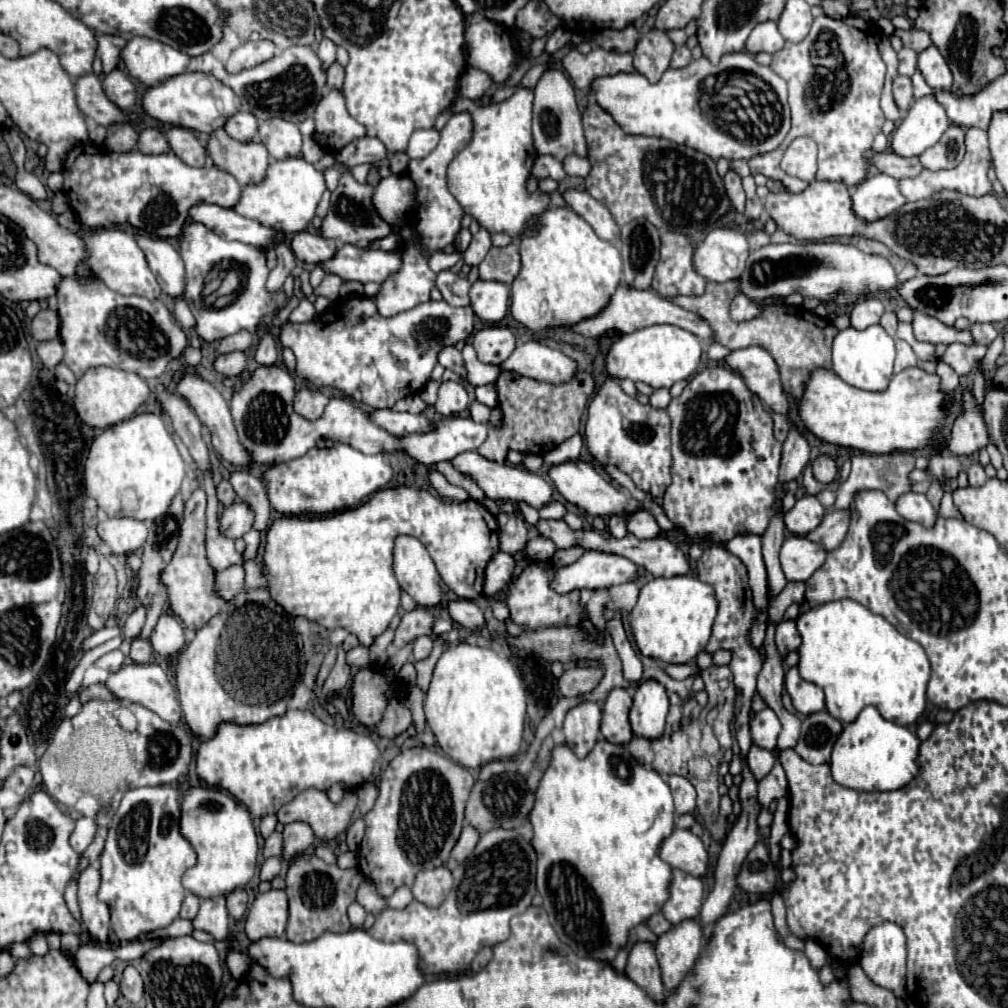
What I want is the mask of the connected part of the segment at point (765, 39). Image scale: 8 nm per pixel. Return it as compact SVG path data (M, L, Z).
M769 20L769 22L761 22L761 24L757 24L753 28L753 32L747 38L745 50L751 52L751 54L757 54L757 52L775 54L783 46L785 46L785 40L783 40L783 36L777 30L777 22Z

